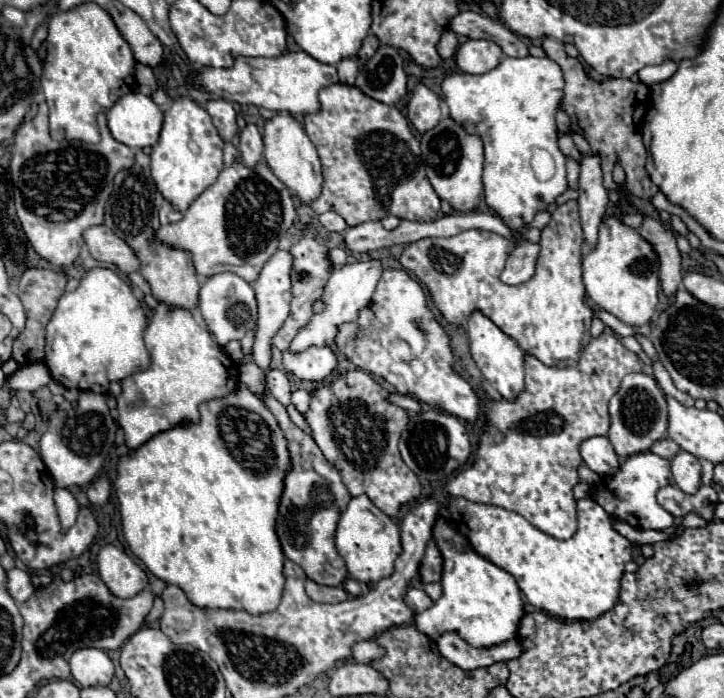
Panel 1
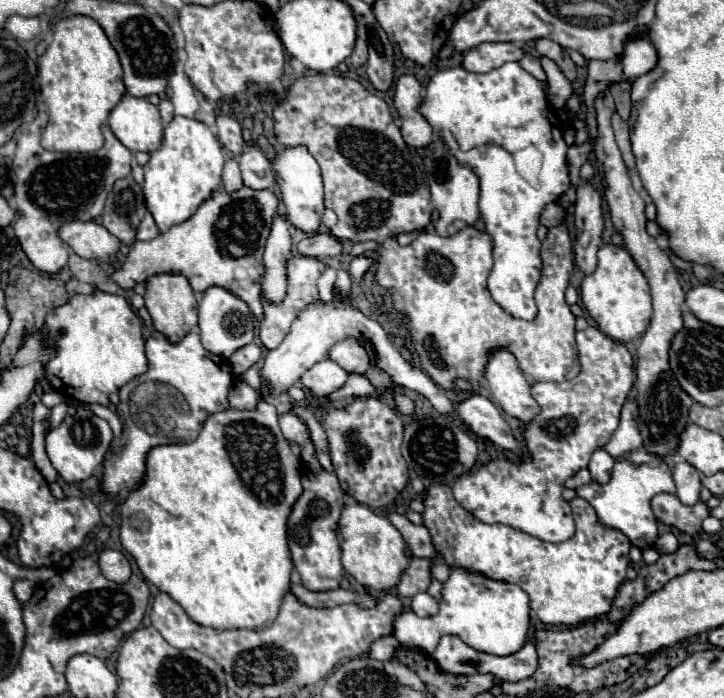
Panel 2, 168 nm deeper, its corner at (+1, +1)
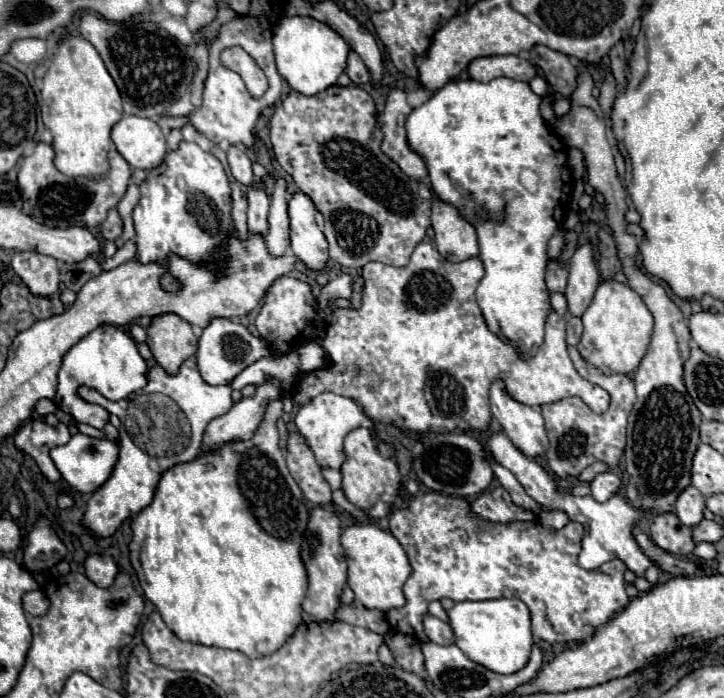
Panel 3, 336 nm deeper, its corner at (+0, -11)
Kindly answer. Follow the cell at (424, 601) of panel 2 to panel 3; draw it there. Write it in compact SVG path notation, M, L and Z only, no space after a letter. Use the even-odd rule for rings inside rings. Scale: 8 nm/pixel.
M427 614L423 624L425 624L425 634L427 634L427 638L431 642L435 642L435 644L453 644L455 642L451 626L445 624L445 622L441 622L439 618Z

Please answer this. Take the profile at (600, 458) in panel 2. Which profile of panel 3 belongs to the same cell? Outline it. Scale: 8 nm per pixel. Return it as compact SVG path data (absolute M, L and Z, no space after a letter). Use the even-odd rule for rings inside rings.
M613 472L597 474L595 480L591 482L591 496L593 496L597 502L605 502L605 500L609 500L611 496L617 494L619 486L621 486L621 480L619 480L619 476L615 476Z

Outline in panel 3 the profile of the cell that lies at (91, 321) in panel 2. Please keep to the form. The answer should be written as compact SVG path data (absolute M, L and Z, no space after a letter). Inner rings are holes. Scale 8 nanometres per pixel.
M99 326L91 334L87 334L81 342L77 342L65 356L63 366L59 370L59 386L57 386L57 406L71 414L77 422L89 424L93 428L103 428L109 422L109 414L77 396L79 386L89 386L101 392L107 400L123 400L125 396L141 390L147 384L147 364L141 358L137 344L117 326Z

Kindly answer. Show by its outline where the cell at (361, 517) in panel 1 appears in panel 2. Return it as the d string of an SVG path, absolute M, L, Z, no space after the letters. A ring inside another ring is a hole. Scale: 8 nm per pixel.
M348 502L342 510L336 536L342 548L344 570L358 584L374 590L390 590L400 582L400 576L408 566L408 558L404 554L406 542L386 516L374 514L368 506L360 502Z

